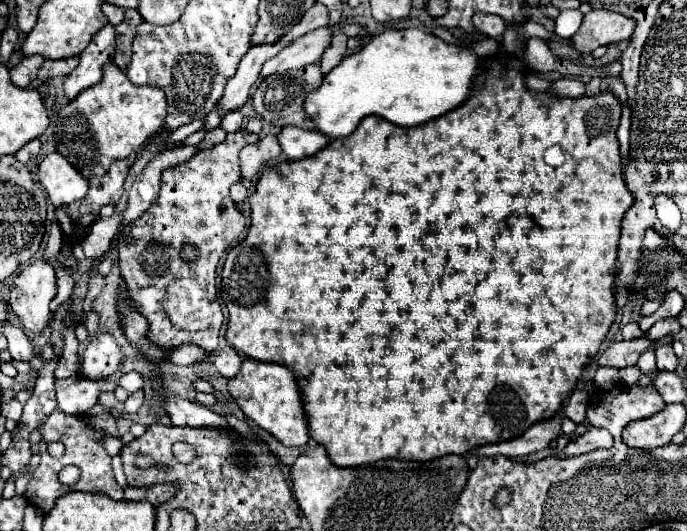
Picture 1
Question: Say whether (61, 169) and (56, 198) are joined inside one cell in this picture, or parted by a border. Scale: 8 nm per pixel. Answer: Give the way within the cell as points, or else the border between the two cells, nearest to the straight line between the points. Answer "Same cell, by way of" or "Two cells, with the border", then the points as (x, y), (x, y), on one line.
Same cell, by way of (63, 184)

